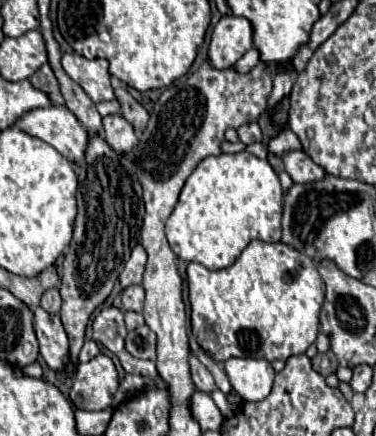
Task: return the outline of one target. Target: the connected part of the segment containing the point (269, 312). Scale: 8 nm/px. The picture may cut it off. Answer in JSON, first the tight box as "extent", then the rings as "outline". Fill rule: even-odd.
{"extent":[187,240,323,362],"outline":[[[251,240],[235,264],[223,270],[207,270],[205,266],[191,262],[187,266],[187,286],[193,334],[203,352],[215,362],[225,362],[233,356],[263,358],[267,362],[287,360],[289,356],[303,354],[317,338],[319,312],[323,304],[323,280],[309,256],[303,256],[283,242],[269,244]]]}

